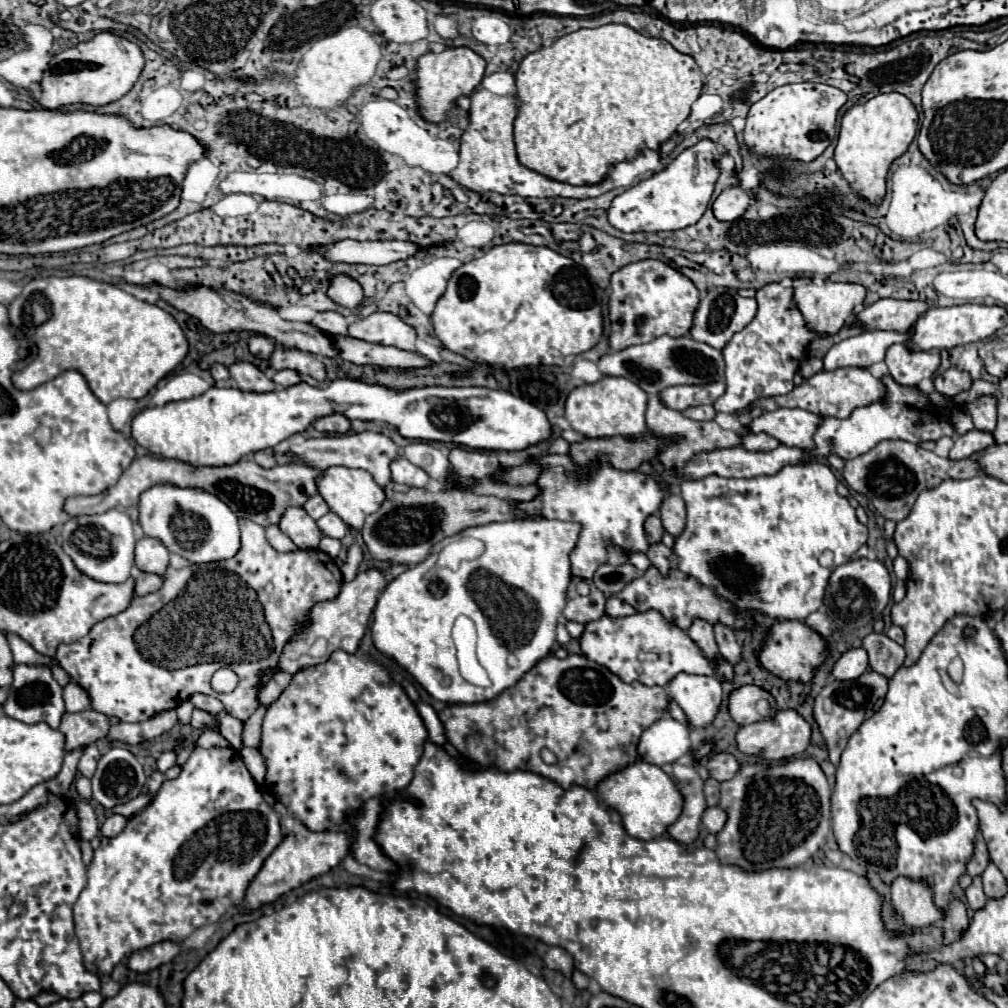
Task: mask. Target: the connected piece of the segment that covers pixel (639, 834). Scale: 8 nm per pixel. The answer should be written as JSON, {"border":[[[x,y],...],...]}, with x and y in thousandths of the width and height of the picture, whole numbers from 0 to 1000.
{"border":[[[629,756],[617,766],[609,766],[609,770],[601,770],[597,778],[591,782],[591,790],[605,802],[613,804],[619,815],[619,821],[625,829],[633,833],[649,833],[661,825],[665,817],[677,806],[677,788],[665,770],[661,770],[653,760],[641,756]]]}

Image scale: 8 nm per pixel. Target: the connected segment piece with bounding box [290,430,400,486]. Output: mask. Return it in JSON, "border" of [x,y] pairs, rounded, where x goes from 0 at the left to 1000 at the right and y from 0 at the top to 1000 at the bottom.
{"border":[[[345,429],[333,433],[319,433],[319,435],[306,435],[300,440],[288,444],[296,454],[304,456],[312,464],[327,464],[327,462],[345,462],[345,464],[359,464],[371,472],[375,482],[383,482],[387,478],[387,460],[391,452],[397,452],[395,442],[377,429]]]}

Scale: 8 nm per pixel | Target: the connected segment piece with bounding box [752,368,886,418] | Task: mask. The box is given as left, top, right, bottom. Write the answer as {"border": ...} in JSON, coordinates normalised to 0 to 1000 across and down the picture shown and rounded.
{"border":[[[829,365],[825,369],[812,369],[806,375],[798,377],[792,385],[782,389],[780,393],[762,393],[760,397],[751,397],[746,404],[756,405],[758,409],[768,409],[772,405],[796,405],[802,409],[808,409],[812,413],[827,413],[827,415],[839,415],[845,411],[847,405],[875,399],[879,397],[879,383],[875,377],[867,375],[857,365]]]}

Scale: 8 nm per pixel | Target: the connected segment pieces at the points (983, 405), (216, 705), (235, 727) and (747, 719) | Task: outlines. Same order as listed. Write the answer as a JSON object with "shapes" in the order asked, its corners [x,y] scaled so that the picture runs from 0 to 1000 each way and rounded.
{"shapes":[[[[986,391],[968,395],[966,399],[960,401],[960,407],[970,427],[984,429],[988,425],[988,393]]],[[[192,688],[192,690],[188,690],[187,696],[190,696],[192,702],[198,702],[198,704],[208,706],[210,710],[216,710],[222,704],[222,700],[220,700],[218,694],[210,692],[210,690],[204,690],[204,688]]],[[[220,706],[220,710],[216,710],[218,714],[218,728],[226,734],[226,738],[232,742],[232,744],[238,744],[240,738],[238,738],[238,728],[240,728],[240,716],[238,714],[232,714],[228,708]]],[[[738,679],[738,681],[730,683],[730,685],[726,685],[724,690],[722,690],[724,712],[730,718],[734,718],[734,720],[740,720],[740,718],[746,718],[746,716],[756,714],[756,710],[750,704],[750,696],[754,692],[760,692],[766,698],[766,702],[768,702],[768,696],[766,696],[764,687],[748,681],[748,679]]]]}

